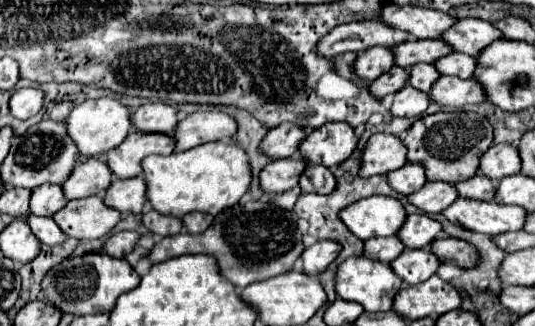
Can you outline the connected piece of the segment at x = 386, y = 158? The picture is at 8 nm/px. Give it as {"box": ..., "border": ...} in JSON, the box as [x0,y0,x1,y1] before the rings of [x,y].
{"box":[359,133,407,177],"border":[[[389,133],[373,135],[363,151],[363,167],[359,173],[363,177],[385,175],[393,169],[401,169],[407,163],[407,147],[403,141]]]}

